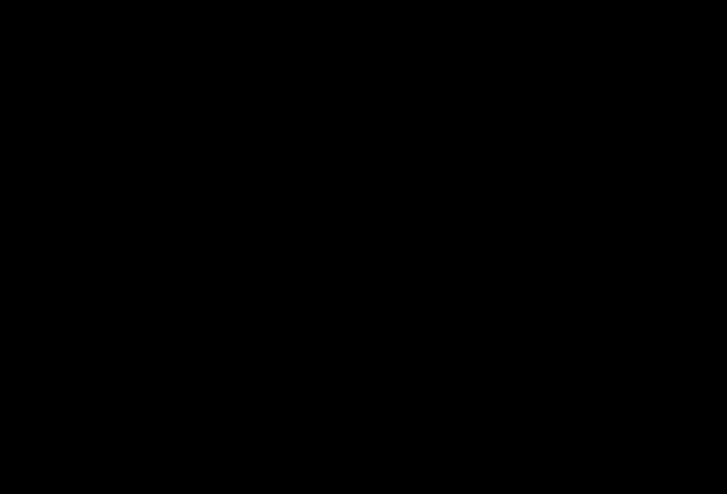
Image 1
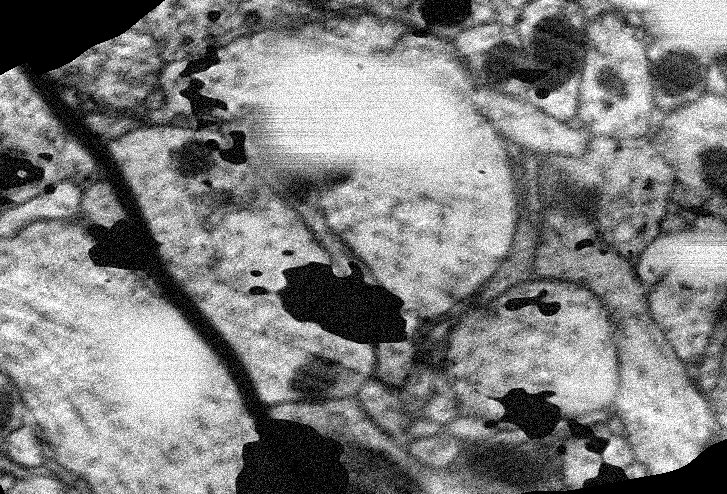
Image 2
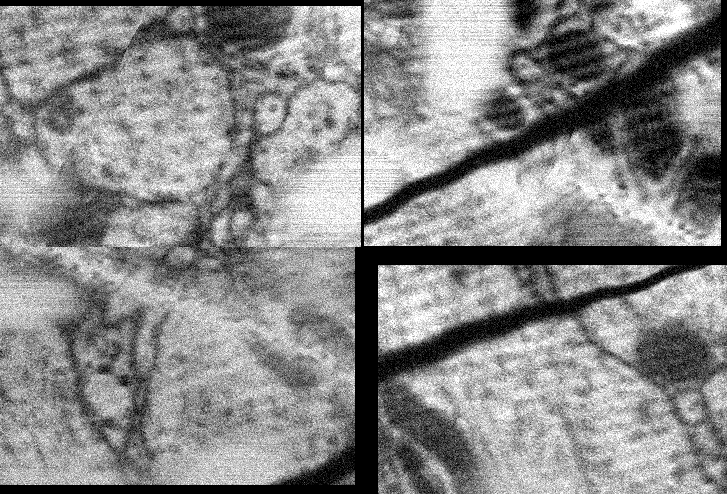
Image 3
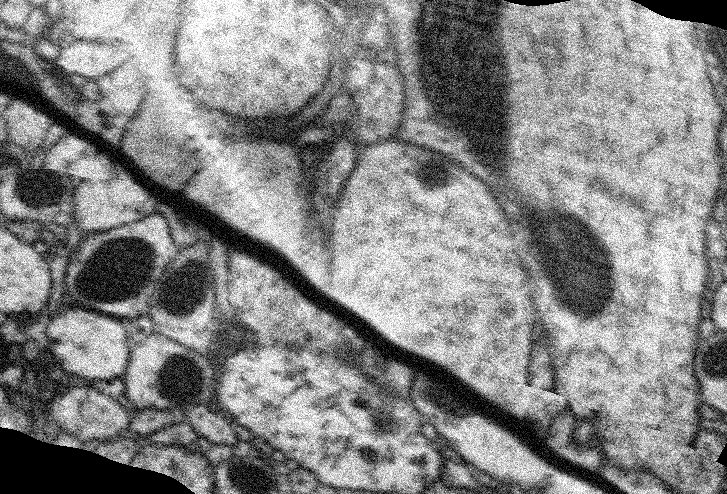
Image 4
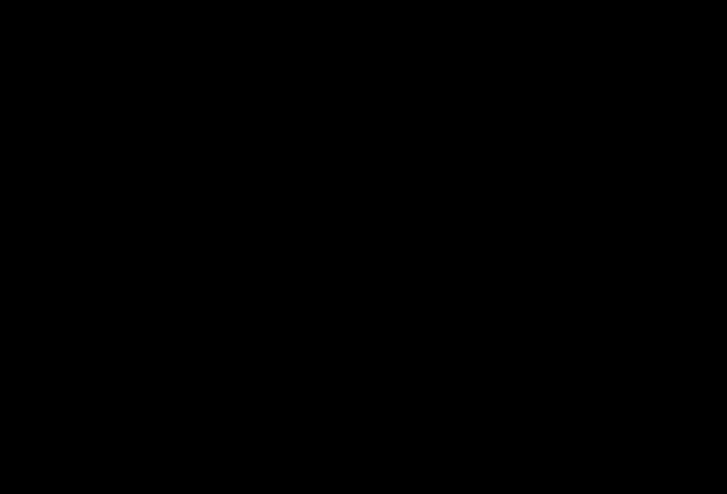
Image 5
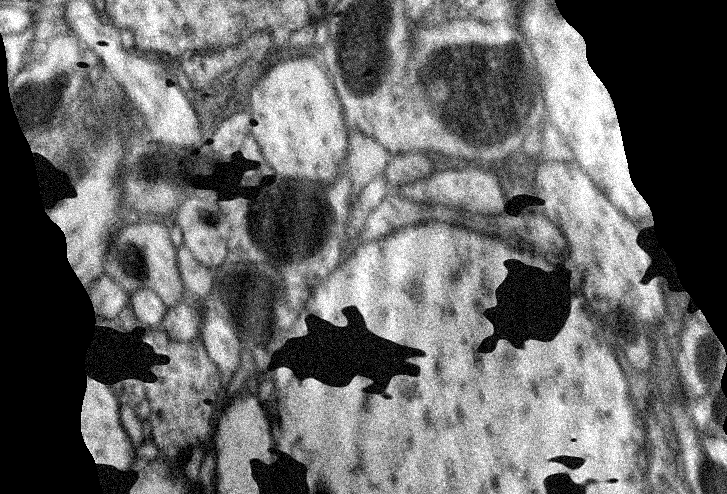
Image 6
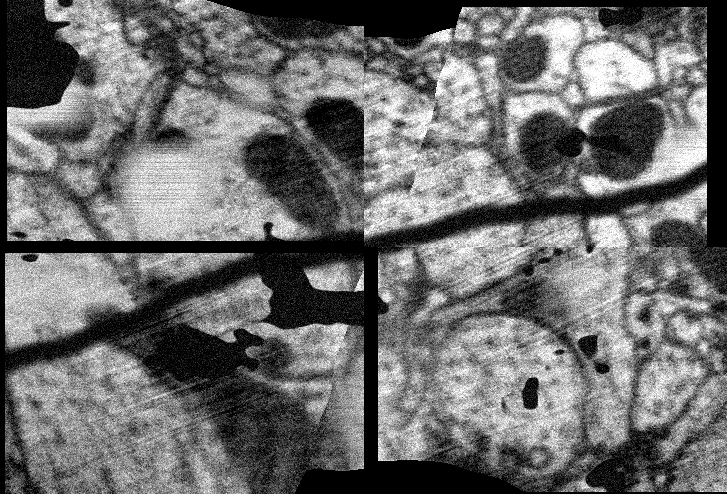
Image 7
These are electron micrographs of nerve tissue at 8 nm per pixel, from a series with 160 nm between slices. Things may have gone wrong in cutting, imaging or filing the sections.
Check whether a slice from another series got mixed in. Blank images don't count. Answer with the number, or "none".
6

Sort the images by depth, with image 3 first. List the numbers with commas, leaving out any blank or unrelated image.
3, 2, 4, 7

